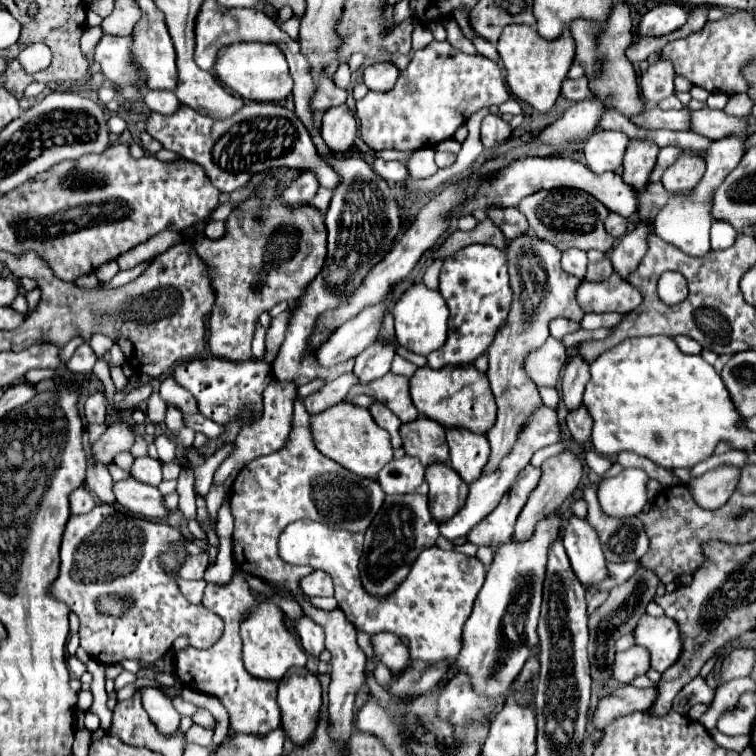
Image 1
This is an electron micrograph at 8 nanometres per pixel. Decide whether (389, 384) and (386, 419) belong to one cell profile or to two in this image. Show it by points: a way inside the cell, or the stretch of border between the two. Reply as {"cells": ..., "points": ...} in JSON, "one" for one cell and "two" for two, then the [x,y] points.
{"cells":"two","points":[[375,400],[388,407],[394,415],[400,418],[403,424]]}

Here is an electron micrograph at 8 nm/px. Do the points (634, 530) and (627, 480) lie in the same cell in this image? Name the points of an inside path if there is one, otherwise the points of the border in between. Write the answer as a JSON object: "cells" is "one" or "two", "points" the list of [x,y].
{"cells":"two","points":[[598,480],[598,499],[601,508],[608,515],[611,515],[612,517],[621,518],[639,516]]}

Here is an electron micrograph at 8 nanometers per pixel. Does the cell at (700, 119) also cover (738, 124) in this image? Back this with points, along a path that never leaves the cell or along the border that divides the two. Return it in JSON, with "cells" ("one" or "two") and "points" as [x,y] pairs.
{"cells":"one","points":[[719,121]]}

